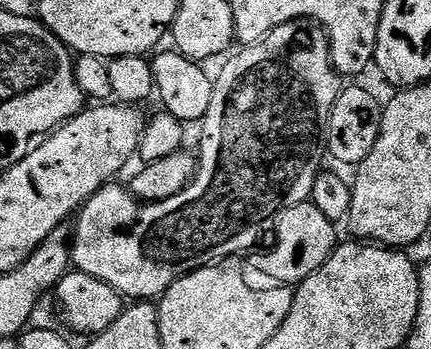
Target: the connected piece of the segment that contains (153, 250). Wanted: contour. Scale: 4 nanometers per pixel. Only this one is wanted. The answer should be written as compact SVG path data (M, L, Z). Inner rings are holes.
M309 19L289 21L273 29L263 41L258 41L255 45L247 45L239 50L238 54L235 52L229 58L231 61L219 71L218 77L216 73L213 78L212 103L208 103L208 111L200 122L202 142L199 143L198 149L196 148L194 180L176 195L153 203L139 201L125 184L107 183L101 189L97 189L82 206L76 217L78 226L73 226L72 229L72 265L77 272L87 273L108 283L108 287L112 287L126 299L158 299L168 287L172 287L172 283L176 283L193 269L202 269L205 265L242 255L245 249L250 249L257 243L262 228L269 221L271 224L282 210L310 201L312 183L320 172L318 164L322 161L322 153L324 157L326 124L340 92L340 84L338 85L340 74L334 70L334 65L330 62L330 40L326 38L326 31L321 25Z

